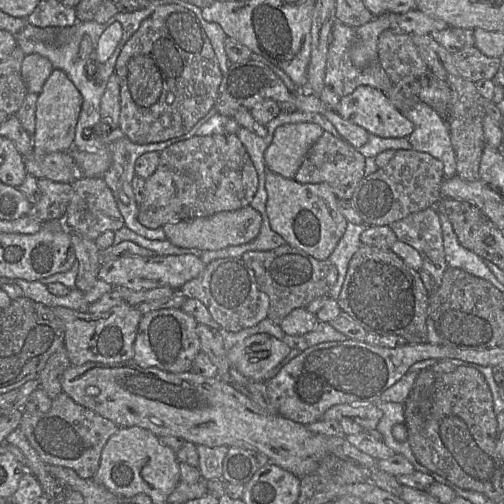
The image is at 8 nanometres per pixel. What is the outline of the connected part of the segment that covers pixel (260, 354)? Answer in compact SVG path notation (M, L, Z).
M268 333L252 335L235 344L226 356L233 368L255 382L265 382L267 373L290 353L291 348Z

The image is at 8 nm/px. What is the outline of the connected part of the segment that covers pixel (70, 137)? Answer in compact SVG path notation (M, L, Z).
M54 69L46 80L36 102L36 127L32 135L35 154L71 151L74 147L75 129L82 103L82 95L67 74L60 69Z

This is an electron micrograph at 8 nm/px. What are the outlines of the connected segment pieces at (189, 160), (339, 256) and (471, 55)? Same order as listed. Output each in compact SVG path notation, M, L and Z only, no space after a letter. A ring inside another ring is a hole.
M237 134L194 135L168 146L159 153L155 172L145 179L145 198L139 205L138 221L146 228L156 229L166 223L234 211L250 205L258 185L254 164Z
M351 222L347 223L346 230L329 256L329 260L336 266L338 271L337 281L329 292L329 297L338 299L346 273L349 261L361 246L361 233L370 225L357 225Z
M474 45L453 53L452 59L458 73L474 83L494 79L500 67L500 58L487 57Z

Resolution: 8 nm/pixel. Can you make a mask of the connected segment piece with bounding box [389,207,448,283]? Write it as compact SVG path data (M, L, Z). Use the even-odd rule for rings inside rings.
M436 207L411 213L389 226L397 240L418 251L423 261L422 269L431 275L434 283L441 283L448 265L443 247L441 221Z

